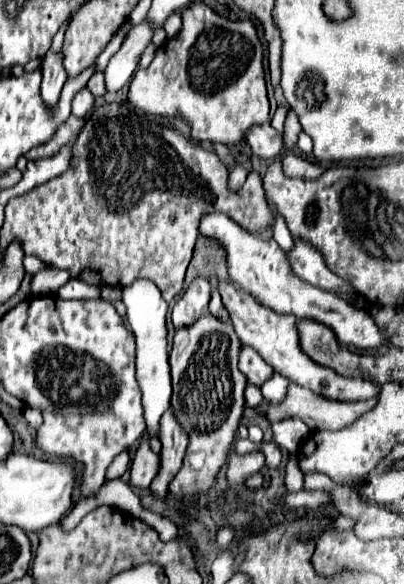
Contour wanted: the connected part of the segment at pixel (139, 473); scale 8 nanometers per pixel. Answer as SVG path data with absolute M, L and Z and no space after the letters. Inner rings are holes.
M143 441L131 463L131 485L147 489L153 477L157 475L157 469L159 469L159 455L151 451L147 441Z

